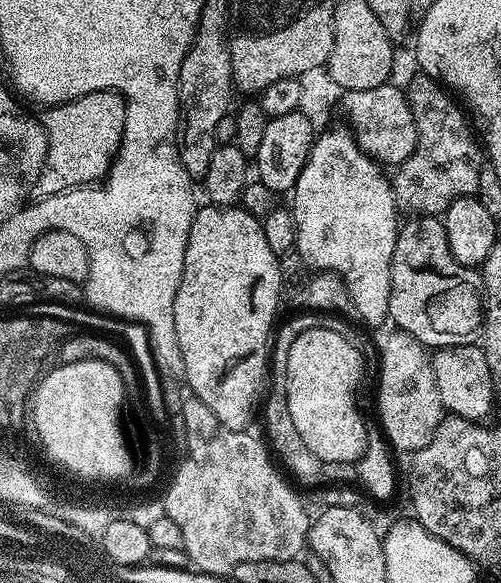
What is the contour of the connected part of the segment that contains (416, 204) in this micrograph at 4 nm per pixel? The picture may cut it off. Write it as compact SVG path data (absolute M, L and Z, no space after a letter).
M416 73L406 94L414 113L418 141L416 151L395 168L392 188L401 212L440 217L455 199L477 194L482 147L465 108L437 80Z

